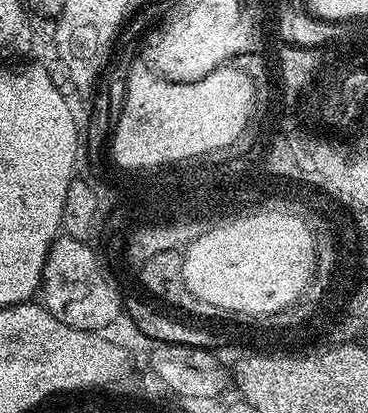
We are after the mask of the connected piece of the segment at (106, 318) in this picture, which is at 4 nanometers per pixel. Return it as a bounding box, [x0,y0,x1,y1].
[39,236,123,331]

